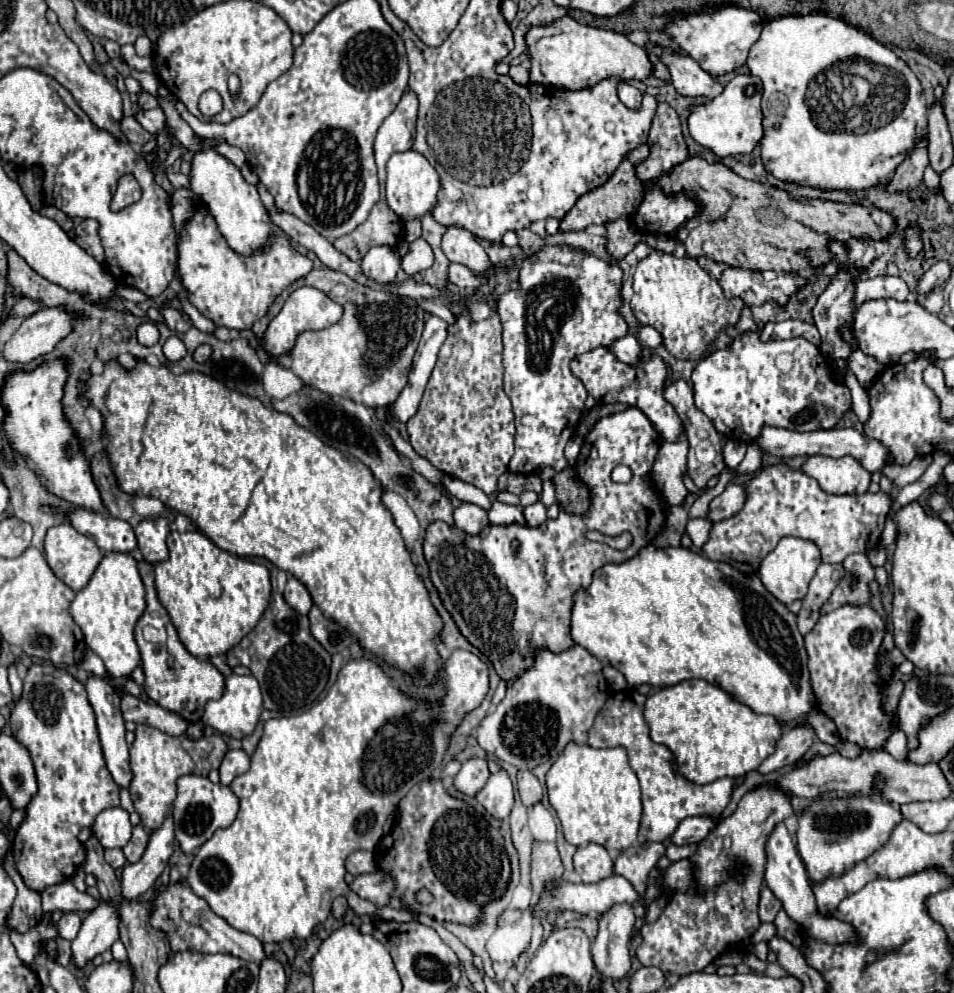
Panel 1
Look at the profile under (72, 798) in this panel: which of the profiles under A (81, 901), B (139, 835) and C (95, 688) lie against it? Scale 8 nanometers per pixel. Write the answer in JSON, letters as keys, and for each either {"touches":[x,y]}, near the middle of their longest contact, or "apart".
{"A":{"touches":[55,884]},"B":"apart","C":{"touches":[99,739]}}

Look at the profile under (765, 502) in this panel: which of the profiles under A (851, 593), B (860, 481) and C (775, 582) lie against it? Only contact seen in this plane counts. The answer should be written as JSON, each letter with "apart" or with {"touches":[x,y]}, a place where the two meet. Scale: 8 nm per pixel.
{"A":{"touches":[852,553]},"B":{"touches":[829,492]},"C":{"touches":[798,538]}}

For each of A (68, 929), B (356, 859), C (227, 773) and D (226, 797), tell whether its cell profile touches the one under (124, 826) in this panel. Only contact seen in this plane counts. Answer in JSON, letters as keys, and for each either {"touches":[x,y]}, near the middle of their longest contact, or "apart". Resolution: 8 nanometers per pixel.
{"A":"apart","B":"apart","C":"apart","D":"apart"}

